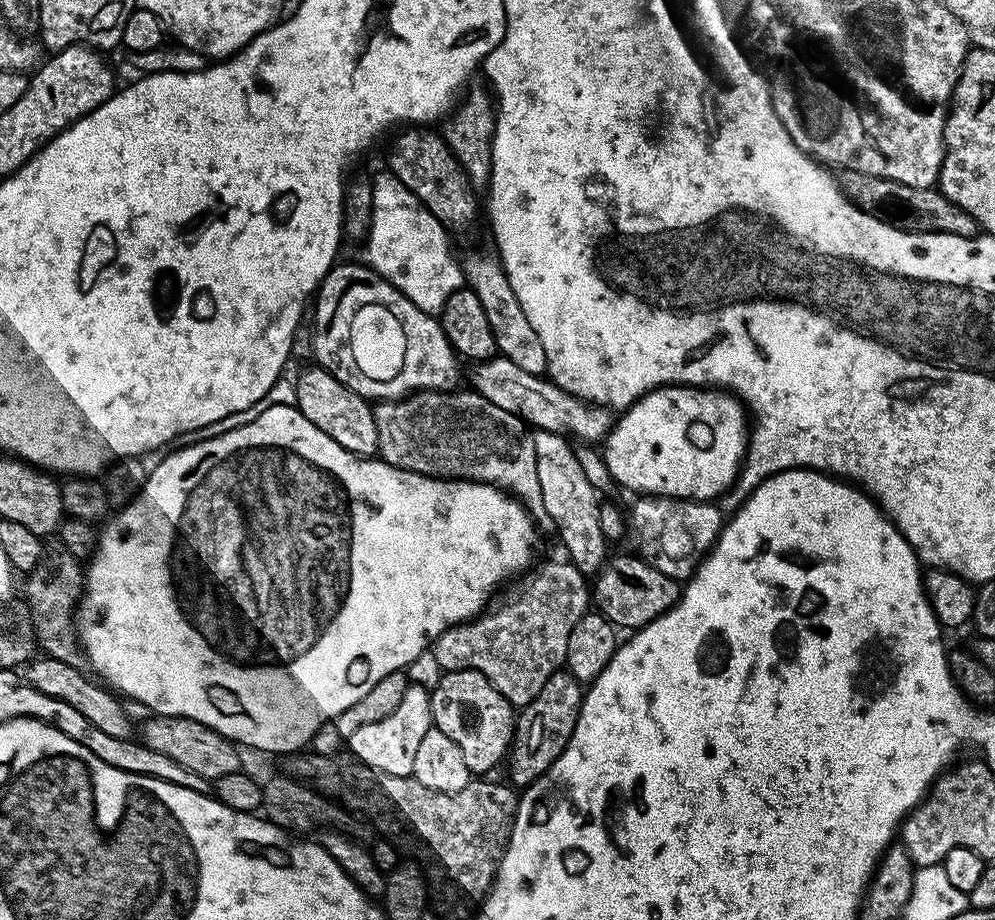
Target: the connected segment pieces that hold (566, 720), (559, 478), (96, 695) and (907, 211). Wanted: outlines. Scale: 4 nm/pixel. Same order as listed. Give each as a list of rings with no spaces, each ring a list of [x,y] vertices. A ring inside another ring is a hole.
[[[561,670],[550,674],[546,686],[538,690],[538,698],[534,698],[534,702],[519,709],[516,734],[512,738],[510,749],[512,765],[508,768],[509,778],[507,777],[517,789],[523,790],[538,778],[542,778],[542,774],[546,774],[546,770],[554,766],[562,750],[566,750],[574,734],[574,726],[578,726],[585,691],[585,685],[580,684],[578,678],[574,678],[574,674]]]
[[[533,431],[535,465],[538,466],[538,482],[542,489],[543,508],[552,526],[560,531],[560,538],[569,554],[569,561],[586,578],[595,577],[608,560],[608,538],[599,525],[599,494],[587,481],[582,466],[578,463],[575,447],[571,441],[552,431]]]
[[[47,654],[41,655],[41,657],[41,660],[33,659],[27,665],[29,668],[28,672],[26,671],[26,679],[30,686],[34,686],[34,690],[42,690],[42,694],[50,694],[50,698],[62,698],[62,702],[74,706],[74,710],[79,710],[85,718],[90,718],[90,722],[94,722],[94,726],[98,726],[98,730],[110,734],[110,738],[133,739],[134,724],[132,728],[132,720],[128,717],[127,710],[120,705],[121,697],[119,695],[113,694],[103,683],[97,682],[91,675],[83,676],[85,673],[81,669],[66,666],[66,662],[58,662],[58,658]]]
[[[839,169],[838,183],[840,193],[847,200],[854,202],[866,214],[886,222],[903,232],[941,232],[958,236],[975,237],[978,225],[964,210],[954,206],[935,187],[919,188],[906,186],[902,182],[894,182],[877,176],[867,176],[858,170]]]

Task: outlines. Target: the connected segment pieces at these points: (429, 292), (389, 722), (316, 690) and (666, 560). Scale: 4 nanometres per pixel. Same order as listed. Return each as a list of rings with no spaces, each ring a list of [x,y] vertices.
[[[391,174],[372,180],[372,225],[363,245],[368,267],[388,280],[414,306],[424,312],[439,314],[446,298],[462,287],[462,264],[452,257],[449,233]]]
[[[409,683],[406,698],[402,698],[402,703],[394,710],[394,714],[389,714],[388,717],[381,718],[370,726],[354,730],[354,734],[350,734],[350,738],[346,741],[346,748],[357,760],[361,760],[374,770],[395,776],[411,776],[414,770],[414,758],[418,746],[422,743],[422,737],[426,735],[426,730],[433,727],[431,691]]]
[[[270,406],[270,410],[262,410],[249,424],[237,423],[229,432],[223,432],[214,438],[206,438],[202,442],[178,448],[169,451],[169,453],[165,460],[157,462],[156,468],[154,464],[140,493],[129,504],[123,505],[117,511],[120,513],[116,517],[113,515],[103,525],[103,527],[105,526],[104,532],[102,528],[98,536],[96,552],[90,557],[90,563],[86,568],[84,587],[78,601],[74,623],[87,663],[90,668],[92,664],[93,670],[91,669],[91,671],[105,685],[111,686],[117,693],[123,694],[125,697],[128,695],[130,699],[145,704],[149,708],[147,710],[149,713],[197,720],[240,746],[249,744],[250,747],[261,748],[264,752],[284,752],[283,754],[292,754],[303,749],[311,741],[313,734],[320,729],[321,724],[335,721],[336,716],[342,714],[342,710],[346,710],[346,706],[354,706],[354,702],[358,702],[358,698],[363,698],[381,678],[386,678],[386,674],[404,672],[408,664],[414,662],[414,658],[418,658],[418,654],[429,651],[435,645],[438,637],[447,628],[453,628],[455,624],[464,624],[467,620],[476,619],[489,607],[488,599],[499,590],[503,580],[508,580],[511,576],[518,575],[519,572],[525,571],[524,573],[527,573],[533,567],[532,559],[536,556],[536,543],[540,540],[539,534],[536,533],[538,525],[532,519],[531,512],[516,497],[508,495],[507,491],[497,488],[494,484],[478,484],[470,480],[437,480],[434,476],[423,476],[417,472],[408,472],[404,468],[396,468],[393,464],[388,464],[379,458],[355,456],[350,450],[338,446],[338,442],[334,442],[334,438],[322,434],[322,430],[318,430],[318,426],[314,426],[314,422],[310,422],[310,418],[303,416],[297,407]]]
[[[641,495],[630,512],[630,528],[640,535],[639,555],[662,574],[677,582],[687,581],[696,571],[702,557],[716,545],[726,523],[715,503],[695,500],[675,500],[672,496]]]

